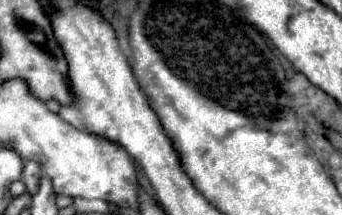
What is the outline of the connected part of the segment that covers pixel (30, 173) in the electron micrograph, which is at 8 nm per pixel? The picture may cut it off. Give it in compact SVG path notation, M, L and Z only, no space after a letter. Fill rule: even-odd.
M33 160L25 162L25 170L23 170L21 180L25 182L27 192L33 196L33 194L37 192L37 182L41 180L41 168L39 168L39 164L37 164L37 162L33 162Z

